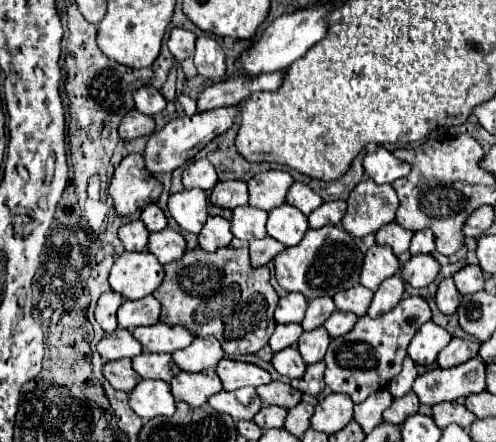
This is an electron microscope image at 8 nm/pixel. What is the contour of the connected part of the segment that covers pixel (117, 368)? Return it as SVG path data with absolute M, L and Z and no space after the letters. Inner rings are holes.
M120 358L120 360L108 362L104 366L102 374L112 384L112 388L122 390L122 392L130 392L140 382L140 376L132 370L130 358Z

